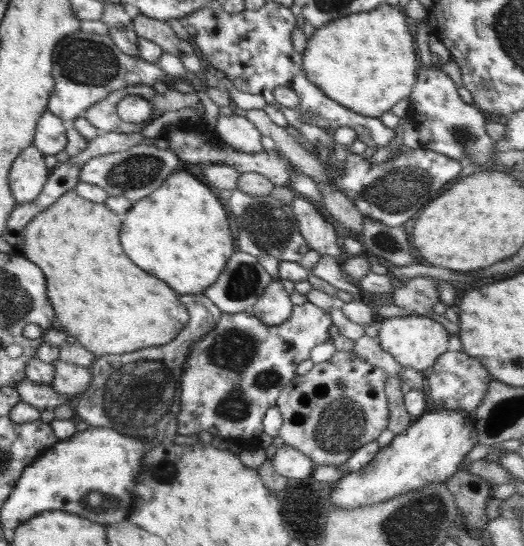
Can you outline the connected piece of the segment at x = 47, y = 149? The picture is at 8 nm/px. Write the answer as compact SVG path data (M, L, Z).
M44 112L36 125L33 144L44 155L56 155L67 145L67 131L62 119L53 113Z

